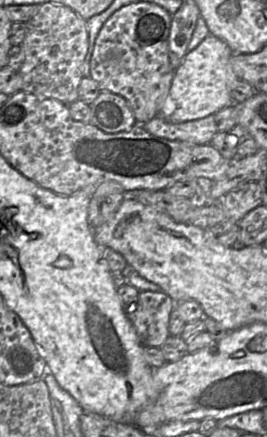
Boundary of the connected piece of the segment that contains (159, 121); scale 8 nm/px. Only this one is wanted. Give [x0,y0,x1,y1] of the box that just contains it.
[141,113,217,145]

